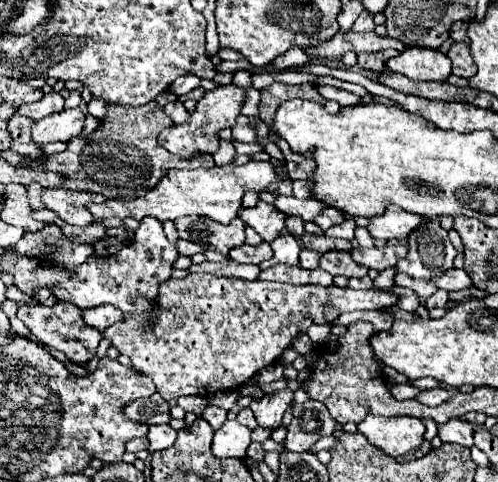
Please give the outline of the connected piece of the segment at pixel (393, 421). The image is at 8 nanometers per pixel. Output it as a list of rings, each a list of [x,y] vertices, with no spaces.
[[[368,415],[358,423],[358,431],[368,437],[368,441],[380,447],[390,457],[402,457],[408,451],[420,447],[424,439],[424,425],[418,417],[398,415],[398,417],[378,417]]]

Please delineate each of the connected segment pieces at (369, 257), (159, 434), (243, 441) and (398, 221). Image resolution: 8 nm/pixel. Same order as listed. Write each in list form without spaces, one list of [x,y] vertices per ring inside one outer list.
[[[398,243],[392,247],[372,247],[372,249],[362,249],[362,247],[354,247],[350,251],[352,259],[360,265],[384,271],[388,267],[396,267],[396,263],[406,257],[406,243]]]
[[[150,425],[150,429],[148,429],[148,441],[150,441],[148,451],[154,453],[160,449],[166,449],[174,443],[174,439],[176,439],[176,431],[170,425]]]
[[[226,421],[222,429],[214,433],[212,453],[220,459],[226,459],[226,457],[244,459],[248,445],[250,445],[250,429],[244,425],[238,425],[236,421]]]
[[[388,205],[384,215],[372,219],[372,223],[368,225],[368,231],[374,239],[404,241],[406,235],[410,235],[422,223],[426,223],[426,217],[408,213],[408,211],[400,209],[398,205]]]

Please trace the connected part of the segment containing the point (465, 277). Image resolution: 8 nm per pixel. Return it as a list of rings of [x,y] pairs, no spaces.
[[[448,269],[442,277],[438,277],[434,281],[434,285],[446,289],[446,291],[462,291],[462,289],[470,289],[474,287],[474,283],[470,281],[470,275],[464,269]]]

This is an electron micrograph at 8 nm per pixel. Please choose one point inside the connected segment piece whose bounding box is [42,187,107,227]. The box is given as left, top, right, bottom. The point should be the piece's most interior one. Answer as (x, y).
(72, 206)

